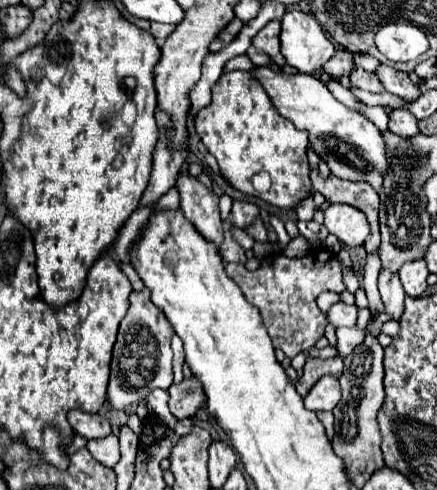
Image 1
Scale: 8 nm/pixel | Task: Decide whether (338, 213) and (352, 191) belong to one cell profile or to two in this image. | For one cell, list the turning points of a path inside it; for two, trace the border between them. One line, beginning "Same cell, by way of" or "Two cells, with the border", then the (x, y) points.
Two cells, with the border (332, 203), (348, 204), (358, 208), (365, 214), (370, 224), (370, 234), (367, 236), (363, 246)

